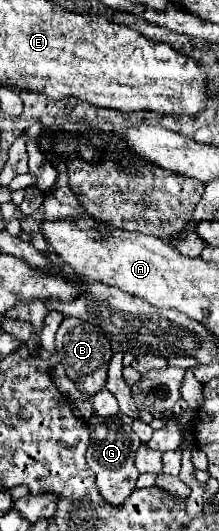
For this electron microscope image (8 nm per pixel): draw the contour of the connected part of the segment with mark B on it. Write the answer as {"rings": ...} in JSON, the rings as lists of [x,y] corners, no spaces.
{"rings":[[[66,318],[56,332],[56,350],[60,362],[66,368],[68,378],[78,386],[82,394],[94,396],[106,386],[106,372],[112,358],[112,350],[108,346],[108,338],[104,338],[104,334],[98,332],[98,328],[94,328],[88,322],[80,322],[76,318]]]}

